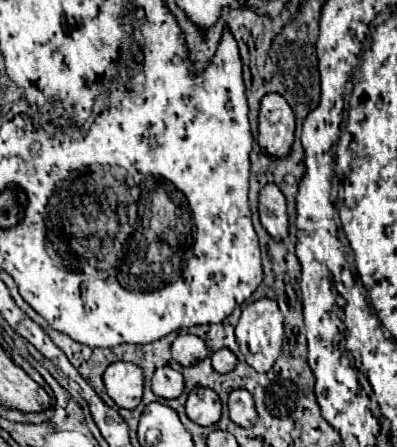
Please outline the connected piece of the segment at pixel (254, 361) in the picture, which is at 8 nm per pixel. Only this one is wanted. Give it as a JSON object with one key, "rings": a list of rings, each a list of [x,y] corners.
{"rings":[[[260,298],[242,310],[240,322],[236,326],[236,342],[238,342],[246,362],[256,372],[268,372],[274,366],[276,358],[282,352],[282,340],[284,340],[284,316],[282,316],[276,300]]]}

